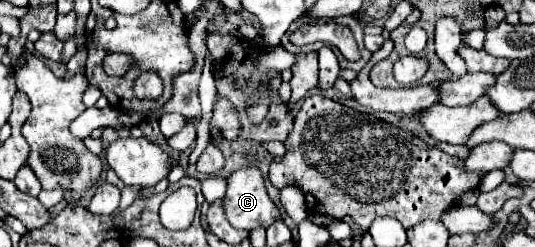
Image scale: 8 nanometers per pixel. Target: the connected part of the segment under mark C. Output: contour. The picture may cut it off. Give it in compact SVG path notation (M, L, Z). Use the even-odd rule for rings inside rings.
M246 165L240 167L238 171L234 171L228 177L228 191L226 191L226 217L232 223L232 227L236 229L256 229L258 225L268 227L274 219L280 219L280 211L278 207L272 203L272 199L268 197L266 191L266 179L262 175L262 171L254 165Z

